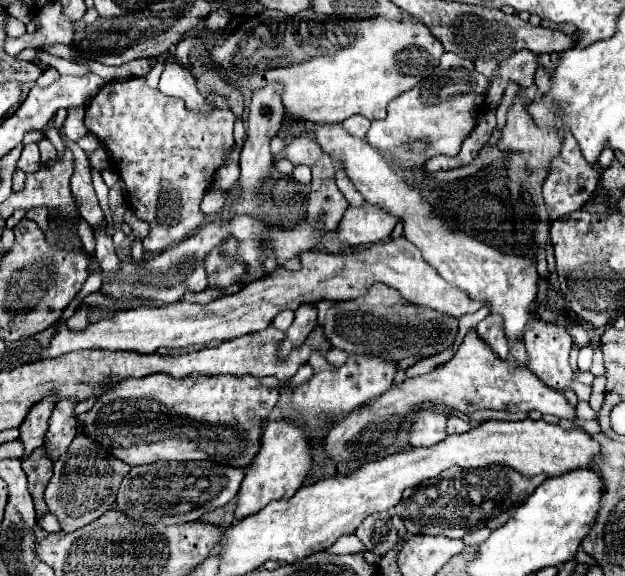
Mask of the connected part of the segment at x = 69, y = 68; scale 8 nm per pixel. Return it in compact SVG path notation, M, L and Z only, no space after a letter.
M43 51L39 53L39 60L43 64L54 67L61 75L83 76L91 72L86 65L58 58Z

